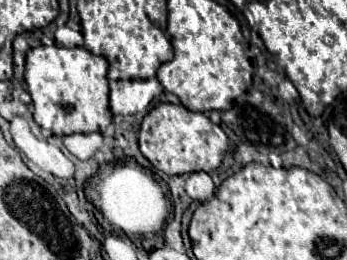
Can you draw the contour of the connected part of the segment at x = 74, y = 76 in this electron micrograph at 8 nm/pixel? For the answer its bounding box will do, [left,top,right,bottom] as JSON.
[25,45,113,135]

